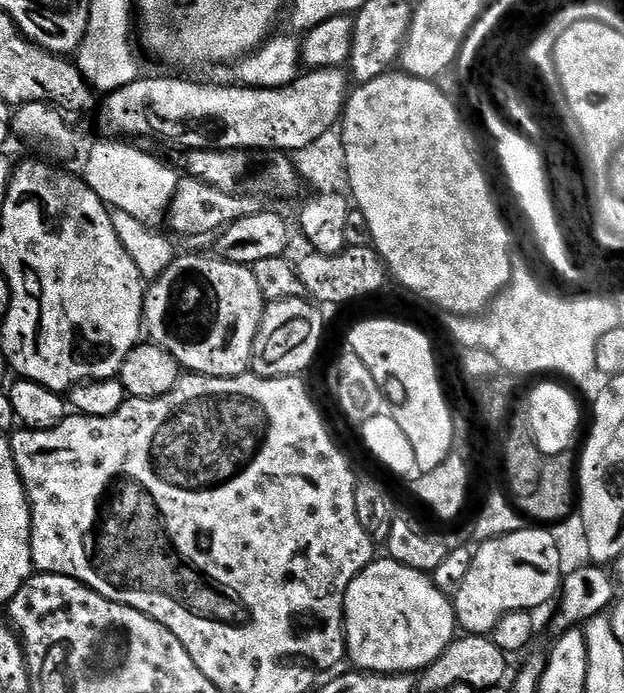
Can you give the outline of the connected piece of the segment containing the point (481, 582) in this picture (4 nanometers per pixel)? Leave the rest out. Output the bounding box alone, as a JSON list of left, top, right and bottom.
[454,526,561,636]

